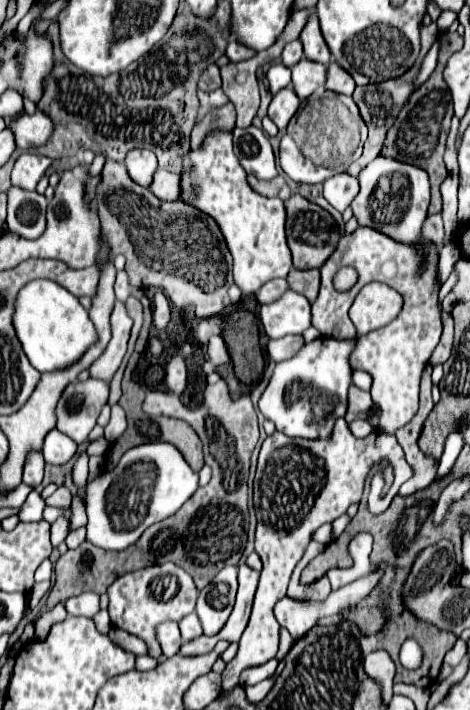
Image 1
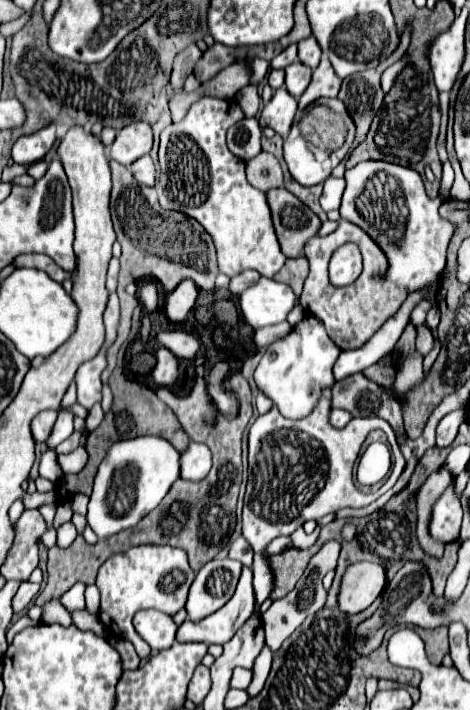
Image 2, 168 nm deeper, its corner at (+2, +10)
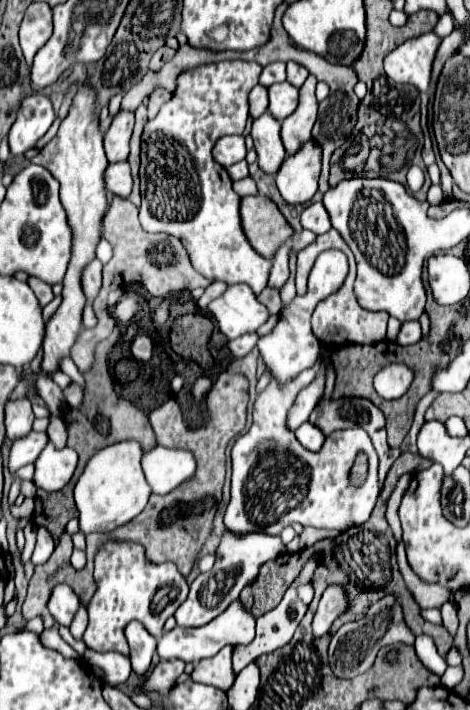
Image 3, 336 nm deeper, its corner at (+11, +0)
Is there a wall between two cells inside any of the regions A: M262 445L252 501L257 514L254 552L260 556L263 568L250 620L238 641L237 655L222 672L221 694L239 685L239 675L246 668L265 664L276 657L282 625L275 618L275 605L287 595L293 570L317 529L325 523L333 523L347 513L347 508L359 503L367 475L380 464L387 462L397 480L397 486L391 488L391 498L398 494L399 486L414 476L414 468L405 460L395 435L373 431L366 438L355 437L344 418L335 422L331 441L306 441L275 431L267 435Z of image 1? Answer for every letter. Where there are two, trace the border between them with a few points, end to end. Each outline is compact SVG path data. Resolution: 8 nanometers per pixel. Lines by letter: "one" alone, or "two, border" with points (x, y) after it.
A: one

